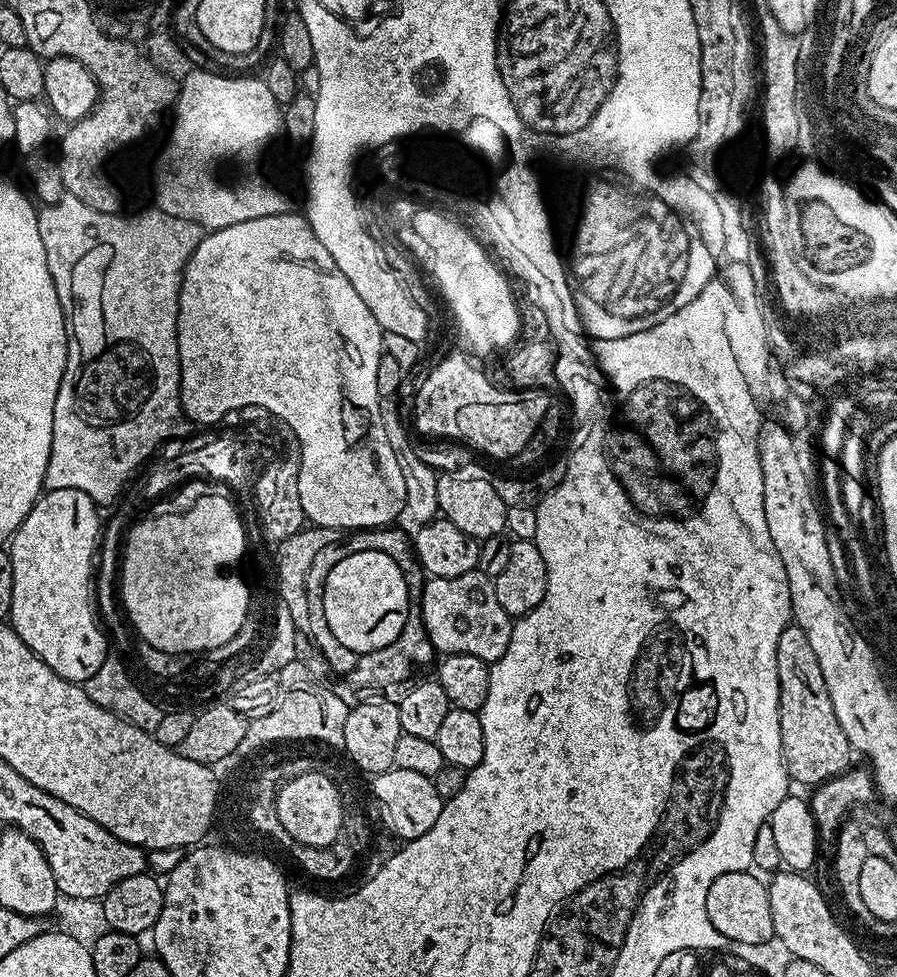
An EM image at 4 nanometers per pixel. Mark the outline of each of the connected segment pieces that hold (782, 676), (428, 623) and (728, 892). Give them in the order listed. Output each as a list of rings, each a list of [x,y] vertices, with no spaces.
[[[795,626],[782,630],[776,651],[778,682],[780,683],[780,737],[784,766],[789,777],[800,784],[819,786],[841,776],[853,763],[854,749],[838,726],[838,714],[830,702],[830,690],[826,690],[826,678],[822,678],[822,666],[814,658],[814,649],[806,634]]]
[[[478,570],[457,577],[433,576],[425,579],[421,618],[437,653],[444,656],[474,654],[474,658],[489,662],[500,660],[502,654],[506,654],[514,620],[498,602],[493,581],[493,577]]]
[[[751,871],[731,872],[714,878],[706,894],[706,914],[714,922],[714,930],[726,939],[742,946],[764,946],[773,939],[772,919],[770,918],[770,898],[767,883]]]

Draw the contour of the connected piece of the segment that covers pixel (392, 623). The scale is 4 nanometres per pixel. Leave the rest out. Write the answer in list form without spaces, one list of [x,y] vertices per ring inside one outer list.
[[[376,546],[342,558],[326,578],[325,610],[334,638],[358,654],[381,650],[394,642],[408,612],[406,578],[399,559],[393,553],[391,556],[388,552],[379,552]]]

